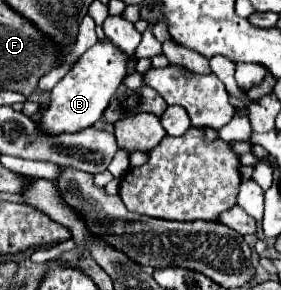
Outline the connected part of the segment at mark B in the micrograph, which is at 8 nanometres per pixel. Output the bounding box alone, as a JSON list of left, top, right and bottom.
[36,40,128,136]

